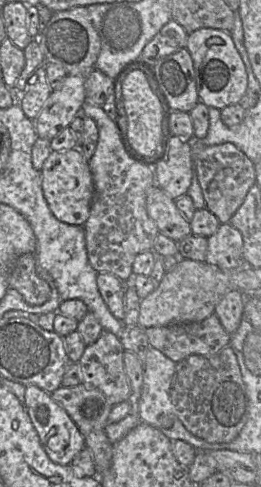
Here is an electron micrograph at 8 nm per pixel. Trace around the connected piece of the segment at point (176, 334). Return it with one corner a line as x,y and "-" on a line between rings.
215,314
198,322
147,327
145,332
150,346
175,363
191,355
214,355
231,339

